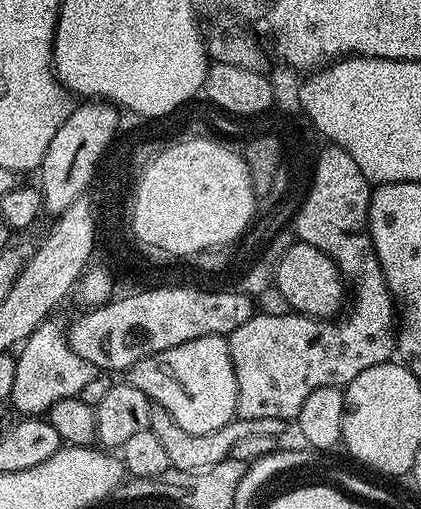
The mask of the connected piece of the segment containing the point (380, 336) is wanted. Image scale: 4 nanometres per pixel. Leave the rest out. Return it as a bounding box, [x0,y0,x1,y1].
[229,144,396,422]

